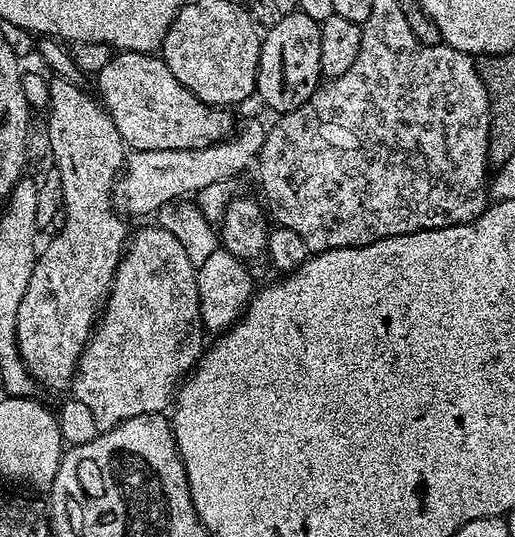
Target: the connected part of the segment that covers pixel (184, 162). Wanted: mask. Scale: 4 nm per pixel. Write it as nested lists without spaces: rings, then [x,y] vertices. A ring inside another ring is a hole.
[[[247,121],[238,126],[230,137],[223,141],[213,143],[209,147],[200,149],[170,149],[169,151],[141,151],[140,149],[128,152],[125,157],[125,172],[115,183],[113,201],[124,214],[132,213],[135,217],[143,217],[146,213],[155,215],[162,205],[177,202],[180,199],[198,195],[203,188],[213,183],[230,181],[237,178],[238,173],[243,173],[247,168],[256,164],[259,152],[267,138],[267,129],[259,126],[255,121]]]

